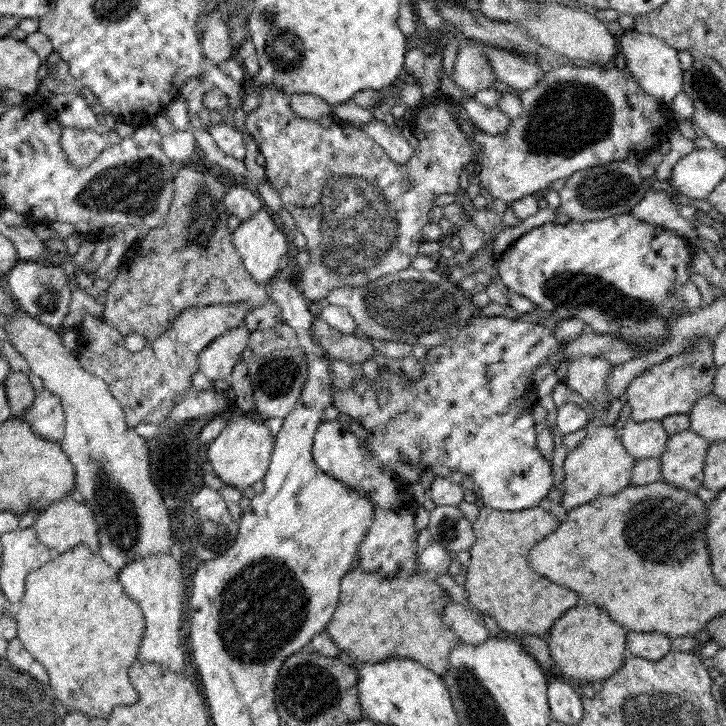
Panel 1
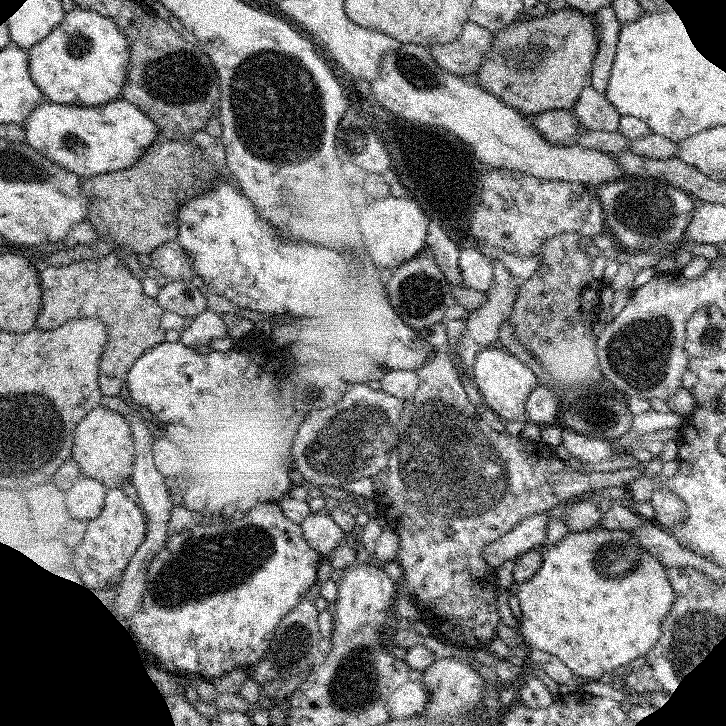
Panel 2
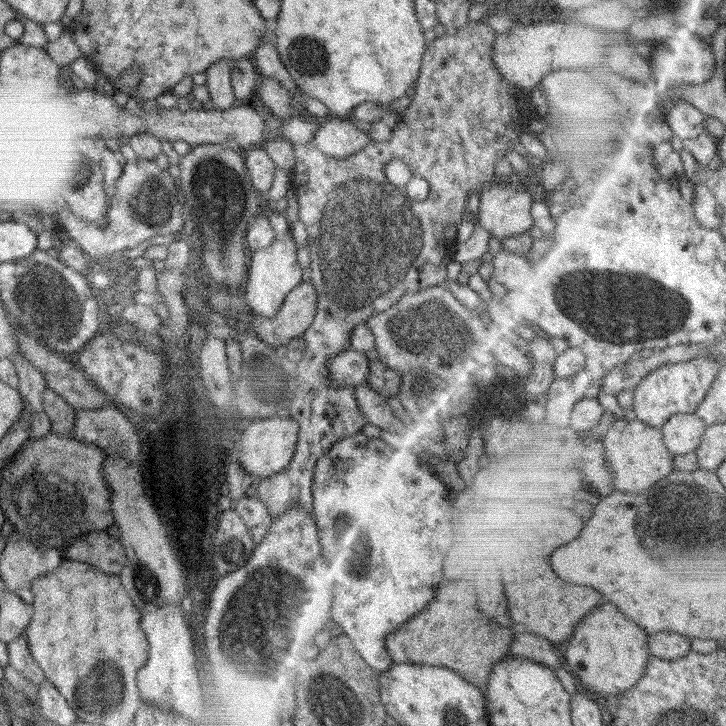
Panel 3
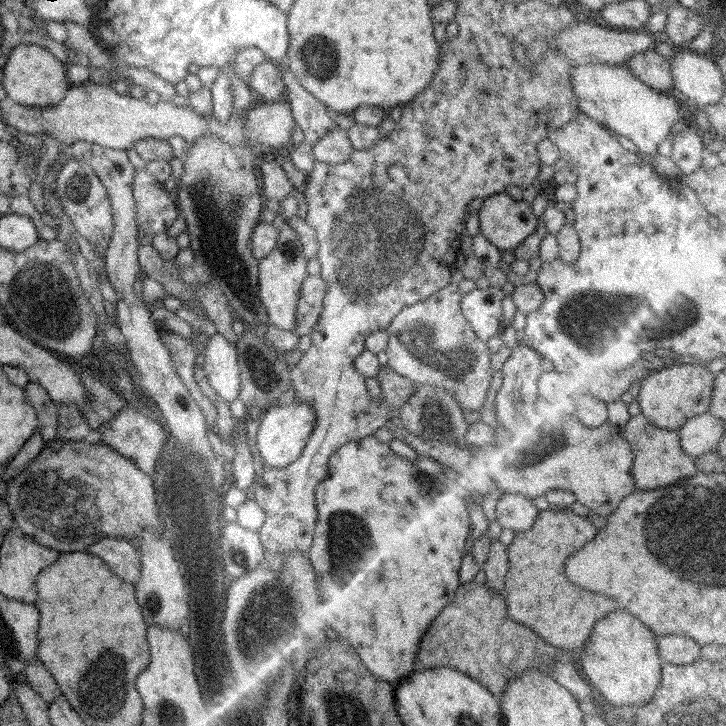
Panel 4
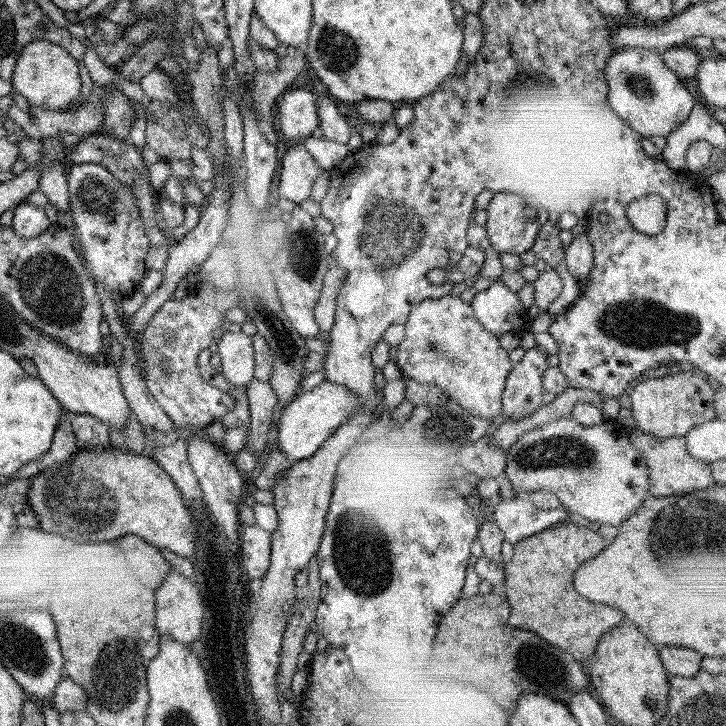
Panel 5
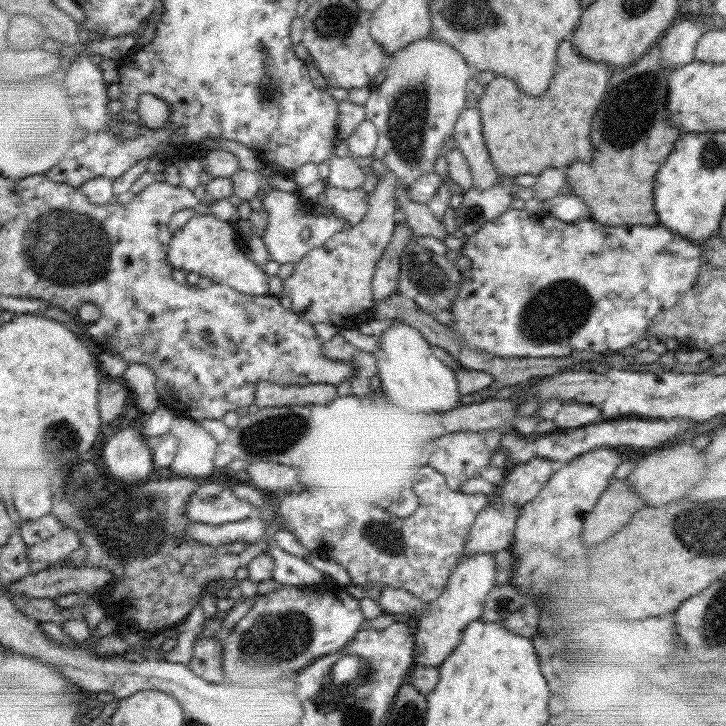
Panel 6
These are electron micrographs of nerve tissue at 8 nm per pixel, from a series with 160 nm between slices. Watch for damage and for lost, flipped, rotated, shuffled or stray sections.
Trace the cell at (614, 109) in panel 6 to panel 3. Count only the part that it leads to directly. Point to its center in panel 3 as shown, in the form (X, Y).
(453, 632)

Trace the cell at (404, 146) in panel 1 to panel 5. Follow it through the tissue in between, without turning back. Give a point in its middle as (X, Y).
(328, 153)

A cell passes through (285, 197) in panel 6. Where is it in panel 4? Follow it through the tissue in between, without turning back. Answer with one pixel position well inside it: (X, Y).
(482, 309)

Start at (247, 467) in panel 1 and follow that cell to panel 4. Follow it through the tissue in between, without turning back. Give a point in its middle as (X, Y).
(283, 432)

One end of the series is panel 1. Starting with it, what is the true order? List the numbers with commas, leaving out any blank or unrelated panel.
1, 2, 3, 4, 5, 6

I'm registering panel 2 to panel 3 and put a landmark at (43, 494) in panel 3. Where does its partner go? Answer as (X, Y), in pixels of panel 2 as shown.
(523, 64)

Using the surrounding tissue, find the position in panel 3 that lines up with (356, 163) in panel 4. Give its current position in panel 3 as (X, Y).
(358, 164)

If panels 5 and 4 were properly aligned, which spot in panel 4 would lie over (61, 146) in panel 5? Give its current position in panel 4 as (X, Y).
(55, 152)

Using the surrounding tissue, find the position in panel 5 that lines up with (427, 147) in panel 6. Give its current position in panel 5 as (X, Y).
(561, 470)

